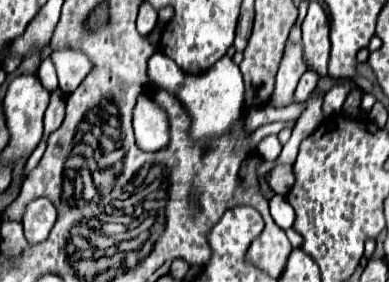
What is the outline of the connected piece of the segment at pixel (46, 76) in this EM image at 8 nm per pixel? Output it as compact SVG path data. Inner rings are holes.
M44 59L40 69L38 69L38 79L40 83L48 89L48 91L54 91L58 89L58 79L56 79L56 73L54 73L54 65L50 59Z

